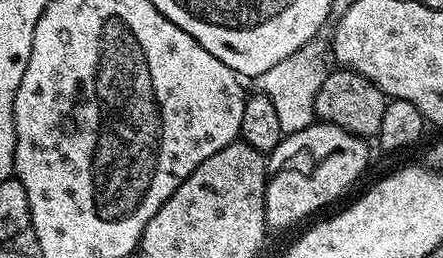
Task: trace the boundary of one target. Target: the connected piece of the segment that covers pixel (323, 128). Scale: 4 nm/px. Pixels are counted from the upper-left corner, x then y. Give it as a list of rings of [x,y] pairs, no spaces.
[[[314,121],[306,129],[285,135],[267,156],[268,184],[264,190],[264,217],[269,228],[292,227],[299,219],[323,209],[348,191],[348,186],[368,167],[368,147],[363,138],[333,123]]]

